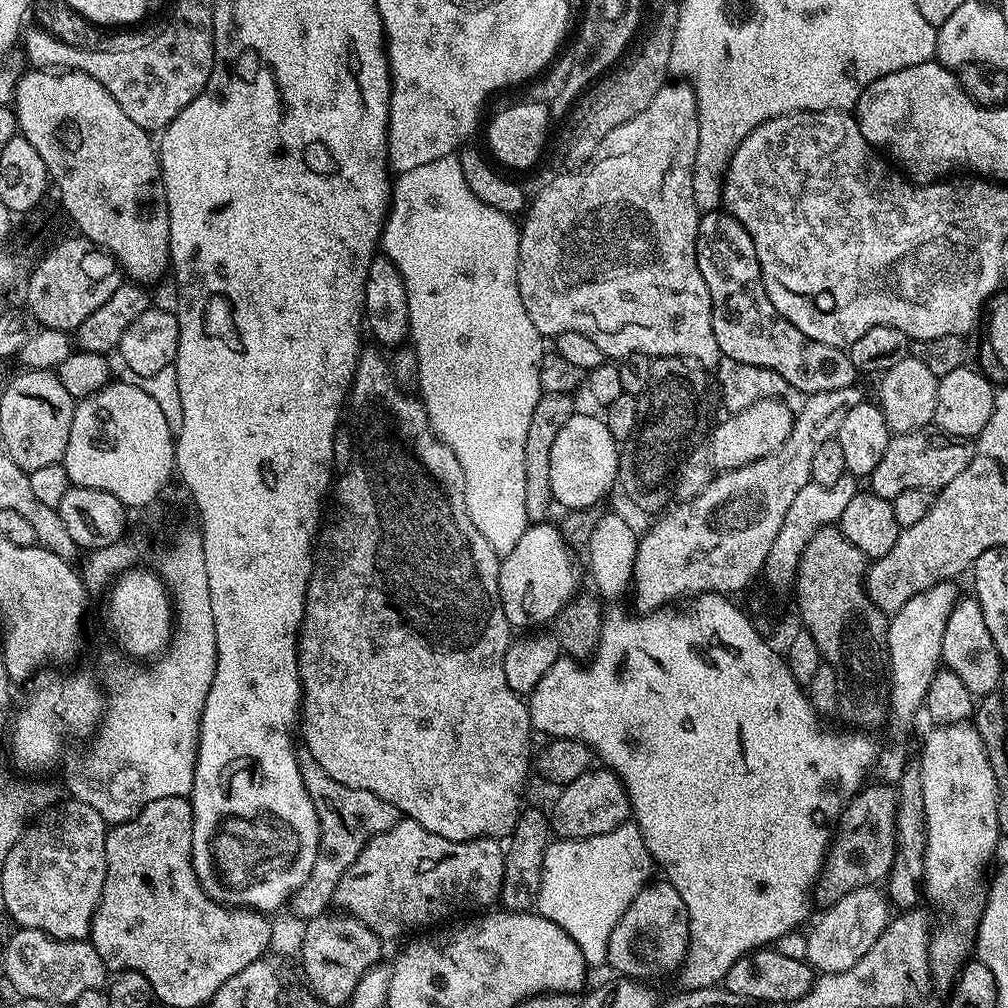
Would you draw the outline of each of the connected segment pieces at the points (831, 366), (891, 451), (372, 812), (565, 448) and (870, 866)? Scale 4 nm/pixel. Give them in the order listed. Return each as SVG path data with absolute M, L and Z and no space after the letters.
M727 210L703 213L698 222L698 238L696 239L696 261L698 270L706 282L706 290L710 290L710 306L712 307L712 325L714 326L714 342L718 342L721 357L734 362L746 362L750 366L766 366L766 370L774 370L786 378L789 389L800 391L800 394L811 394L822 390L842 390L851 388L857 383L856 367L850 362L847 351L834 346L826 346L826 342L814 342L798 330L785 316L780 316L766 294L766 286L762 282L762 270L758 266L758 258L754 250L754 242L750 234Z
M935 426L893 435L886 446L886 454L882 454L882 462L874 466L870 490L875 496L892 501L903 488L942 489L970 466L973 451L969 441L946 434Z
M304 750L299 753L302 782L306 782L306 794L310 794L310 802L314 802L314 810L320 823L320 845L318 858L314 858L314 870L310 870L310 878L302 882L290 901L290 909L300 922L312 920L315 916L325 915L329 911L334 894L338 890L338 882L342 882L342 874L362 854L364 847L375 836L390 830L396 825L398 813L390 802L378 798L378 794L370 794L370 790L342 786L342 782L334 782L322 766Z
M577 414L570 418L570 422L566 422L566 426L562 426L562 430L558 430L558 438L554 438L554 446L550 446L550 490L552 491L552 499L557 505L561 504L561 509L571 510L574 508L589 508L595 504L601 503L605 498L604 495L611 490L612 484L617 483L618 473L620 470L620 448L618 442L610 434L610 430L605 426L603 419L599 415L596 416L583 416Z
M872 784L860 789L844 808L834 828L828 857L814 885L814 900L820 906L838 902L854 890L879 885L888 875L896 853L897 789L888 784Z

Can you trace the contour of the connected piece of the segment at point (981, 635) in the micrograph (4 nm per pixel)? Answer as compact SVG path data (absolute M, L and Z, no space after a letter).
M975 595L957 599L954 610L950 610L950 618L946 618L946 630L942 634L943 667L949 668L970 690L973 698L993 695L1000 687L1002 661L994 646L994 638L990 638L990 630L986 630L986 618L982 618L982 606Z

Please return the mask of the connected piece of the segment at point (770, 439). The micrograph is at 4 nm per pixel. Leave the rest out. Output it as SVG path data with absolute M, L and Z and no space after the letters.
M783 399L763 400L754 402L754 406L746 406L728 414L728 417L712 432L712 467L716 470L727 470L746 466L758 458L766 458L772 452L786 442L786 438L792 433L794 419L793 409L784 405Z

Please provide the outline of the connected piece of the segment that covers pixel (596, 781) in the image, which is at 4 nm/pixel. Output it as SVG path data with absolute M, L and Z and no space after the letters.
M603 766L593 767L559 789L560 797L550 808L550 828L559 839L585 840L610 830L629 819L630 809L624 783Z

